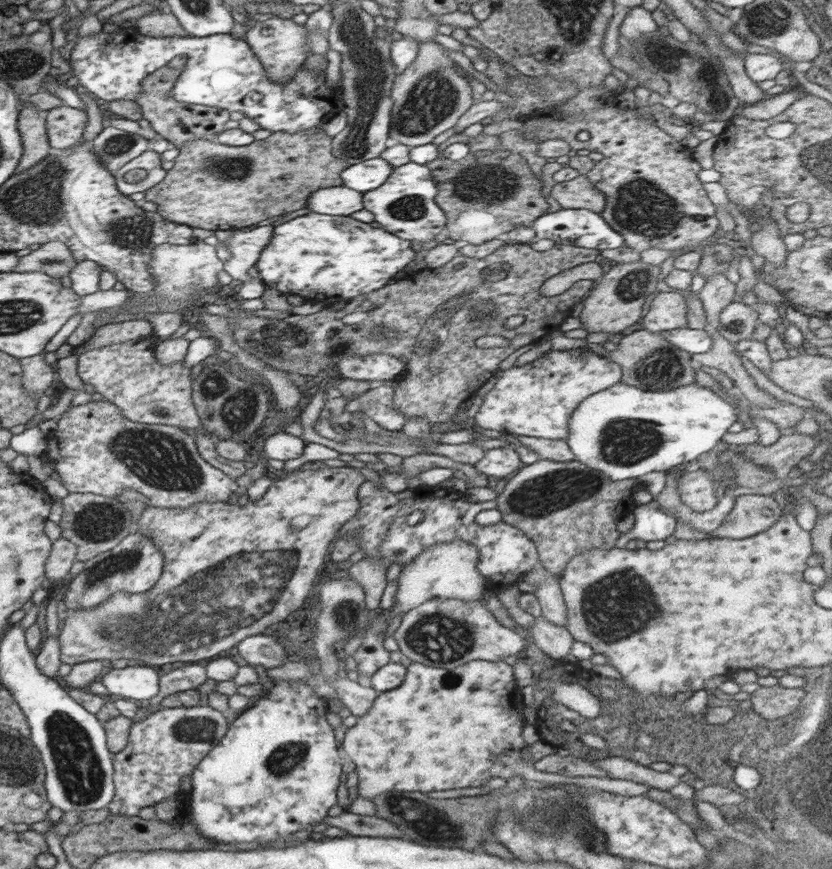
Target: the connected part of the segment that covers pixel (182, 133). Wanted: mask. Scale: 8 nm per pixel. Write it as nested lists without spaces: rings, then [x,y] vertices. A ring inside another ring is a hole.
[[[176,56],[166,66],[146,76],[144,80],[141,80],[141,93],[136,100],[141,106],[142,116],[148,120],[158,136],[167,139],[171,146],[176,148],[182,146],[186,141],[200,138],[216,141],[218,135],[226,130],[226,122],[230,122],[230,112],[225,108],[188,104],[169,97],[169,92],[174,88],[186,63],[185,56]]]

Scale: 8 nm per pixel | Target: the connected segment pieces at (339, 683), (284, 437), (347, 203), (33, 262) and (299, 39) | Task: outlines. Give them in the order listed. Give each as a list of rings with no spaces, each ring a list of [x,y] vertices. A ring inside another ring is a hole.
[[[344,673],[333,680],[333,686],[338,700],[356,717],[368,714],[374,699],[379,695],[379,692],[372,686],[352,681]]]
[[[281,431],[270,434],[260,445],[267,459],[274,458],[274,460],[283,460],[286,463],[295,458],[300,458],[306,443],[302,437]]]
[[[344,185],[321,188],[309,194],[307,207],[318,214],[350,216],[364,208],[363,193]]]
[[[55,241],[42,245],[28,256],[18,258],[18,265],[13,272],[38,272],[52,278],[61,279],[70,275],[70,271],[76,267],[76,260],[66,247],[66,244]]]
[[[275,16],[270,20],[260,21],[253,23],[253,25],[248,29],[248,32],[245,34],[245,42],[250,46],[250,50],[260,59],[262,66],[266,69],[266,72],[269,74],[269,79],[277,83],[285,83],[289,81],[296,72],[296,69],[302,66],[304,60],[313,53],[308,51],[306,48],[306,41],[309,38],[309,30],[304,26],[297,24],[291,19],[284,19]]]

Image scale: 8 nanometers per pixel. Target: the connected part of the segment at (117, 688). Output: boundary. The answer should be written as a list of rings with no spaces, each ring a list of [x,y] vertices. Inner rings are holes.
[[[149,664],[112,669],[102,674],[101,682],[108,689],[110,698],[150,700],[160,692],[158,673]]]

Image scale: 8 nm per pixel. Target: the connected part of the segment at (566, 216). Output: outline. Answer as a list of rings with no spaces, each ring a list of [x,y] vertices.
[[[586,208],[559,209],[556,212],[539,216],[532,224],[536,239],[553,240],[554,243],[566,244],[574,247],[595,249],[598,251],[614,250],[622,247],[626,241],[624,236],[610,228],[610,225],[600,216]]]

